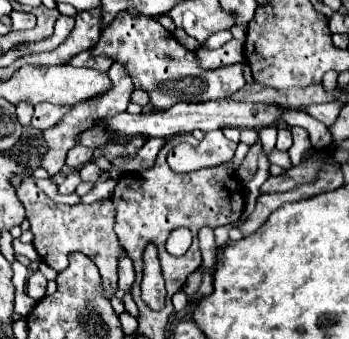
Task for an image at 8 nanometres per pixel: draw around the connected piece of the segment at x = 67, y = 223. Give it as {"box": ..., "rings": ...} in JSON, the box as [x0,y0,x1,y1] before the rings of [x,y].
{"box":[16,179,122,297],"rings":[[[24,179],[22,185],[16,189],[16,193],[26,209],[26,219],[30,221],[32,233],[34,233],[34,247],[38,255],[42,257],[42,261],[46,261],[54,271],[60,273],[62,269],[66,269],[68,253],[72,251],[84,253],[98,265],[102,283],[106,285],[106,293],[108,297],[112,297],[112,293],[116,291],[116,281],[118,281],[116,263],[118,263],[118,255],[122,249],[114,233],[114,215],[116,215],[114,205],[112,203],[60,205],[48,199],[44,191],[36,187],[34,179]]]}

